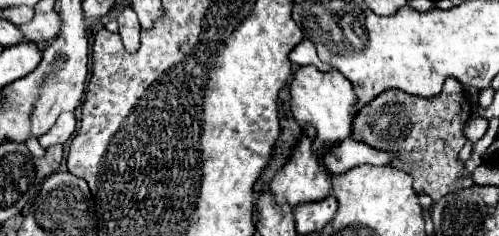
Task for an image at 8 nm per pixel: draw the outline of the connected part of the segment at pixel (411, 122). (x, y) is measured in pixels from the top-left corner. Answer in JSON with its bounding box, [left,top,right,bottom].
[353,78,475,200]

